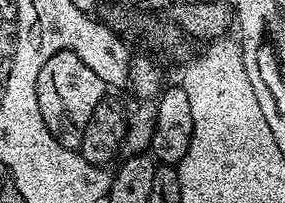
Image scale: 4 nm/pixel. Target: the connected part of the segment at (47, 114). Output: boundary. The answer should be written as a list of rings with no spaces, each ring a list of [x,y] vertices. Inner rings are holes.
[[[66,48],[48,55],[39,68],[39,76],[35,79],[35,104],[43,116],[43,124],[55,136],[55,140],[63,148],[80,151],[83,132],[87,128],[87,120],[95,110],[95,104],[106,97],[107,85],[79,56],[75,56],[72,48]]]

